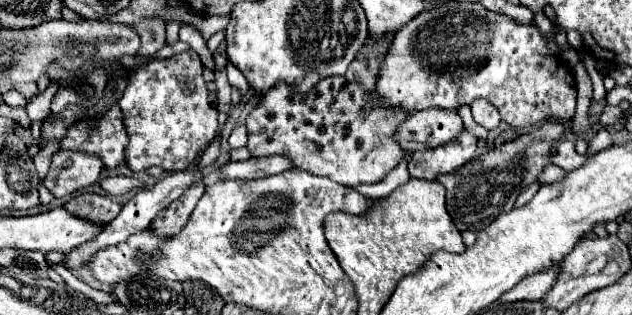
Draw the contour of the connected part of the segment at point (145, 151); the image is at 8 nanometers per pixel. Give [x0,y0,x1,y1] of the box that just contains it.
[119,52,217,172]

